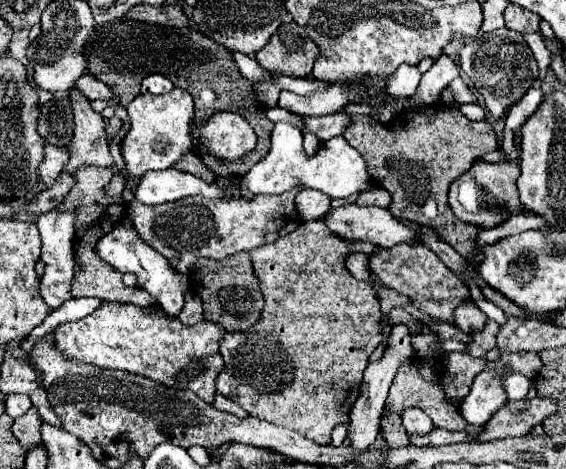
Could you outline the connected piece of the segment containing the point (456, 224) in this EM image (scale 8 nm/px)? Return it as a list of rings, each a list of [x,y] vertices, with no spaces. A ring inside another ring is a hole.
[[[440,103],[420,107],[418,111],[400,111],[388,125],[392,127],[386,127],[368,115],[350,115],[344,137],[366,159],[372,181],[392,195],[388,211],[398,221],[430,227],[438,231],[440,237],[462,257],[470,257],[476,249],[474,239],[478,235],[478,227],[452,215],[452,209],[448,207],[448,187],[454,179],[468,171],[480,155],[498,149],[492,127],[486,121],[470,121],[458,109]],[[430,197],[434,197],[438,205],[438,215],[434,219],[424,217],[420,211]]]

